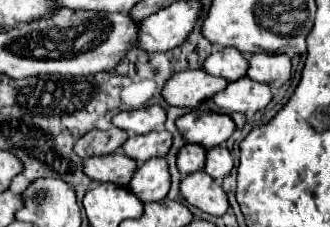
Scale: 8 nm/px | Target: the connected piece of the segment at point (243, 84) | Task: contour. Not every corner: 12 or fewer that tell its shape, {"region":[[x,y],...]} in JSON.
{"region":[[249,77],[215,93],[223,111],[255,113],[273,95],[267,85]]}

